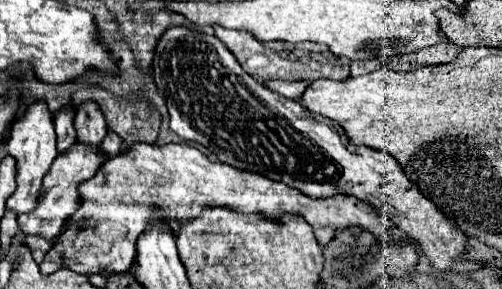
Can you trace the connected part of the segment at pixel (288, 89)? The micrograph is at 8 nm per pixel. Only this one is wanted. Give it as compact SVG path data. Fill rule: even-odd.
M270 80L266 82L268 88L272 88L274 92L280 92L282 96L288 96L292 100L300 100L302 92L306 86L310 86L310 82L286 82L286 80Z

